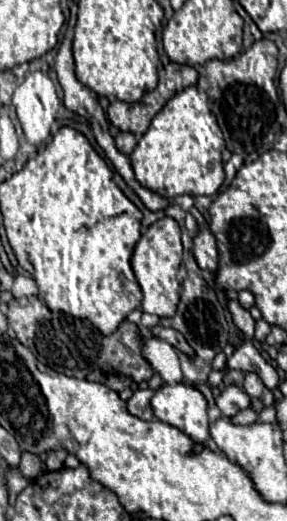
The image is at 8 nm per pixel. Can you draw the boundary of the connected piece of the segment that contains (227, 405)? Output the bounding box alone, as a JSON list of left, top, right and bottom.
[217,385,251,417]

